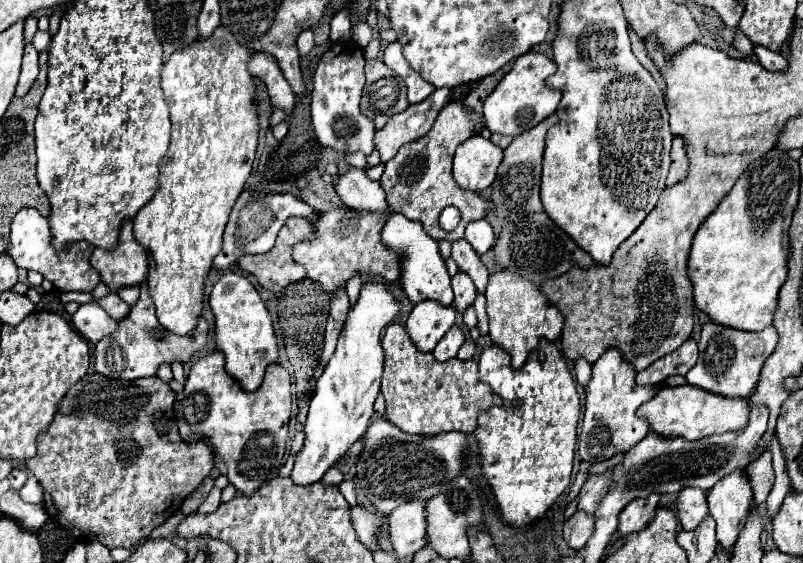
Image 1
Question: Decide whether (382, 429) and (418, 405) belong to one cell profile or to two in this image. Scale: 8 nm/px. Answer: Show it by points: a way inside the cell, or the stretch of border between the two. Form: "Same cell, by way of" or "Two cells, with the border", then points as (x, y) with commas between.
Two cells, with the border (387, 419), (392, 424), (398, 426), (400, 430), (403, 430), (408, 434), (434, 435), (439, 434), (440, 432), (456, 431), (463, 432), (466, 435)

